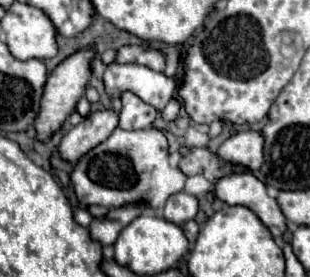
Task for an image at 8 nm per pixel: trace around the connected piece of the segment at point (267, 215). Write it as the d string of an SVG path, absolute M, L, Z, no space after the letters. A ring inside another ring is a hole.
M234 173L220 179L216 183L216 197L228 205L244 205L254 211L274 239L280 239L286 233L286 217L280 205L266 193L266 185L252 173Z

